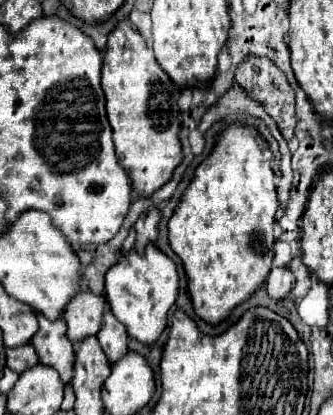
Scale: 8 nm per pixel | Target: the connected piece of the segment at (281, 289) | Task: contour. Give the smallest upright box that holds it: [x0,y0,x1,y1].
[265,266,295,298]

